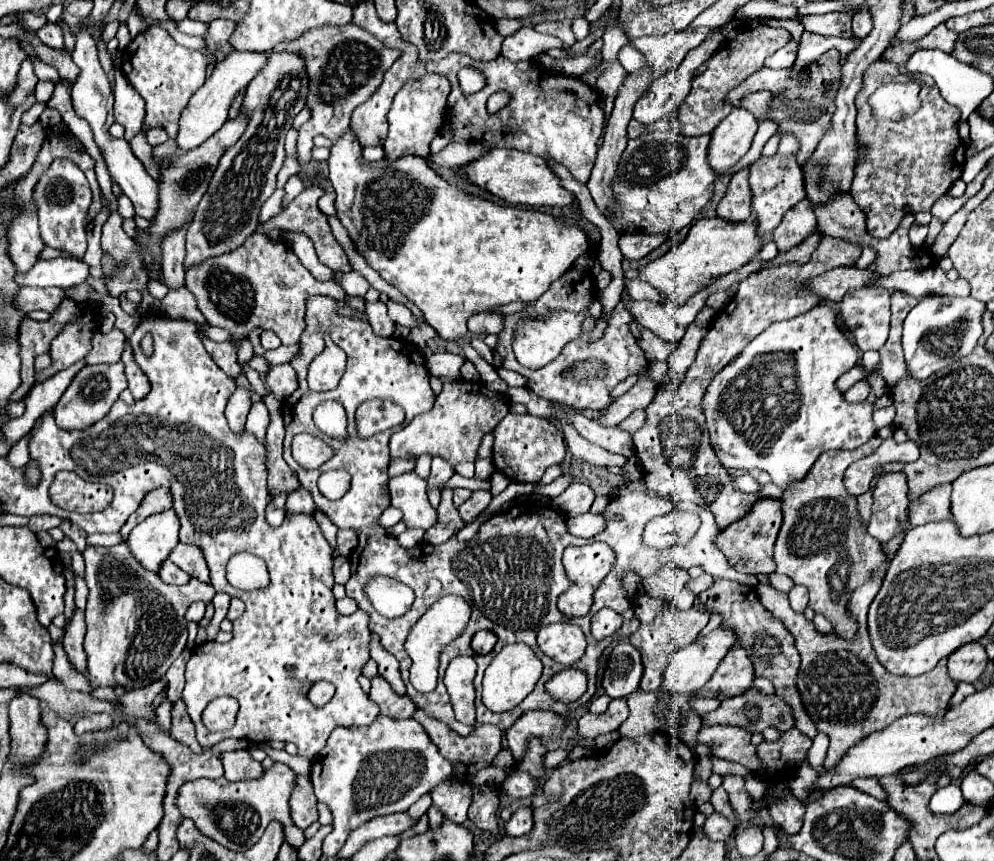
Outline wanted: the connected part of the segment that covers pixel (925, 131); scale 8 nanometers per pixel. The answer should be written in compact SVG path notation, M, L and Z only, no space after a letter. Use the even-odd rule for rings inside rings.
M876 60L864 70L862 90L854 100L858 110L856 134L864 146L864 152L858 156L850 194L864 210L868 234L874 238L886 238L892 234L892 230L900 224L900 218L908 212L930 212L932 204L962 176L966 162L966 146L958 136L960 110L944 102L936 86L922 86L920 94L924 94L924 106L916 118L908 118L908 122L876 122L872 118L872 108L866 100L882 84L904 83L907 80L908 74L900 74L894 62ZM868 144L872 144L872 158L868 158Z

